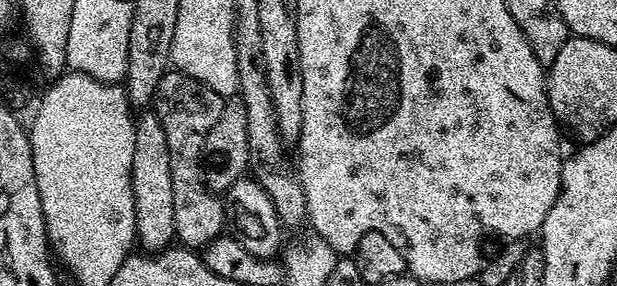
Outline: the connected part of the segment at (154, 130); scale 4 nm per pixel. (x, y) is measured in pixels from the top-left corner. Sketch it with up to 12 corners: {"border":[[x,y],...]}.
{"border":[[155,111],[134,123],[136,239],[176,240],[174,178]]}

